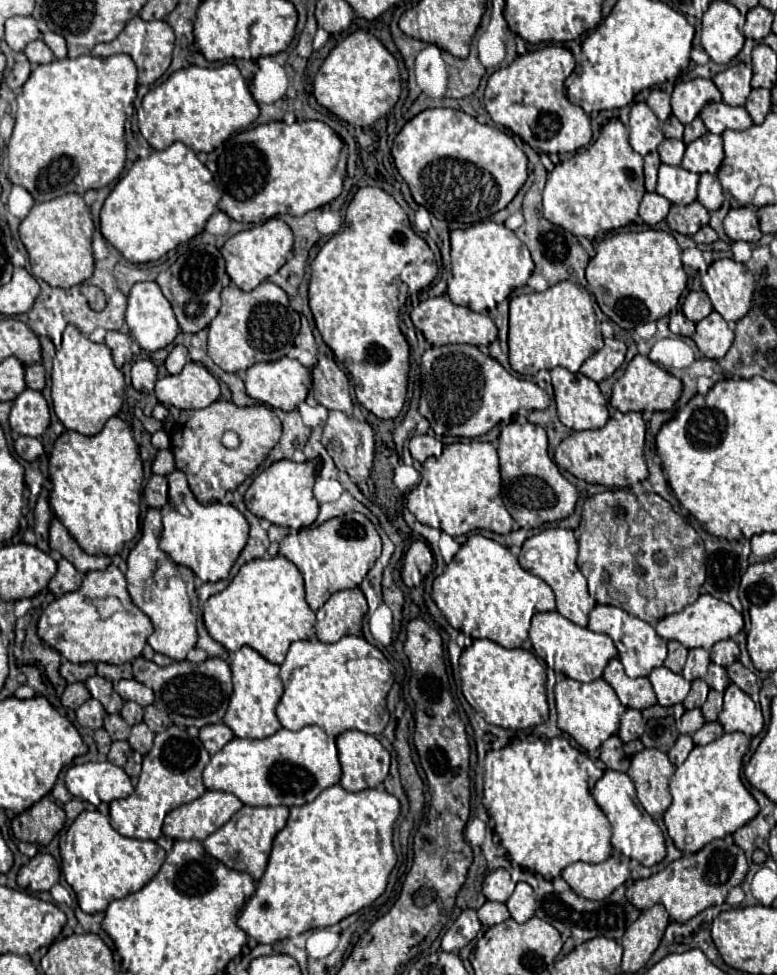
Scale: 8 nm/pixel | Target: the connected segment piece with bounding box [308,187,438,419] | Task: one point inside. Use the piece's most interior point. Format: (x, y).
(361, 278)

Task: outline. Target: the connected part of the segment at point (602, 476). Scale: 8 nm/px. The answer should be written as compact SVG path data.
M630 411L630 413L622 415L622 421L620 419L610 419L602 429L572 433L570 437L566 437L556 447L554 461L556 461L556 465L560 469L572 473L576 479L584 479L586 483L600 483L600 485L606 485L606 487L630 487L630 485L640 483L640 481L644 481L648 477L646 461L644 461L644 455L642 455L644 431L646 431L646 425L644 425L642 415L638 411Z

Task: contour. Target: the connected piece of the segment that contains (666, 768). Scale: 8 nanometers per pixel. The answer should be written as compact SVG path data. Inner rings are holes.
M644 749L632 757L628 775L636 785L642 807L650 815L664 813L670 807L672 797L668 791L668 781L674 771L676 767L670 763L668 755L658 749Z

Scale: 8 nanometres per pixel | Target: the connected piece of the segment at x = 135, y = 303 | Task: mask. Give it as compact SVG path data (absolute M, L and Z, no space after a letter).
M150 281L150 283L136 283L132 289L130 289L130 295L128 295L128 307L126 307L126 323L130 327L130 335L134 341L140 343L142 349L146 351L158 351L158 349L164 349L166 345L170 345L180 327L178 327L178 321L174 317L174 311L170 307L170 301L164 297L164 293L160 291L160 287Z

